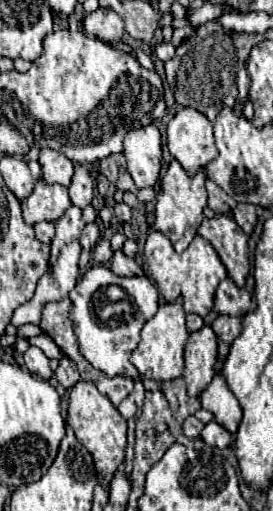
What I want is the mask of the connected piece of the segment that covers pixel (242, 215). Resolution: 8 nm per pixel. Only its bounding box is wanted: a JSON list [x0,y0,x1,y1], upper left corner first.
[233,204,257,236]

